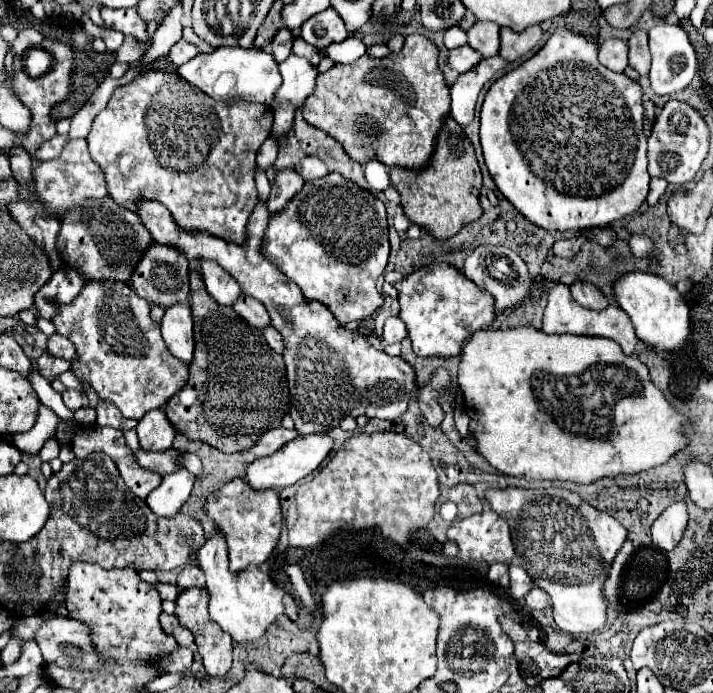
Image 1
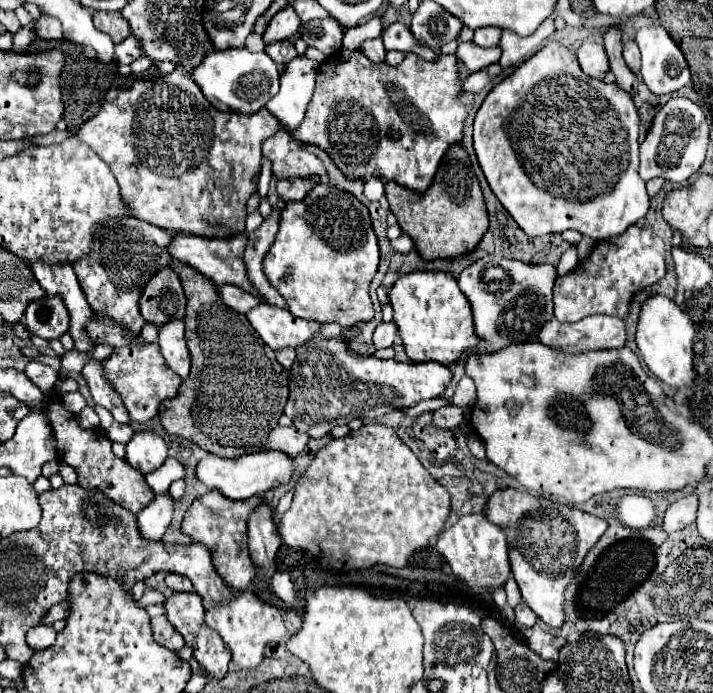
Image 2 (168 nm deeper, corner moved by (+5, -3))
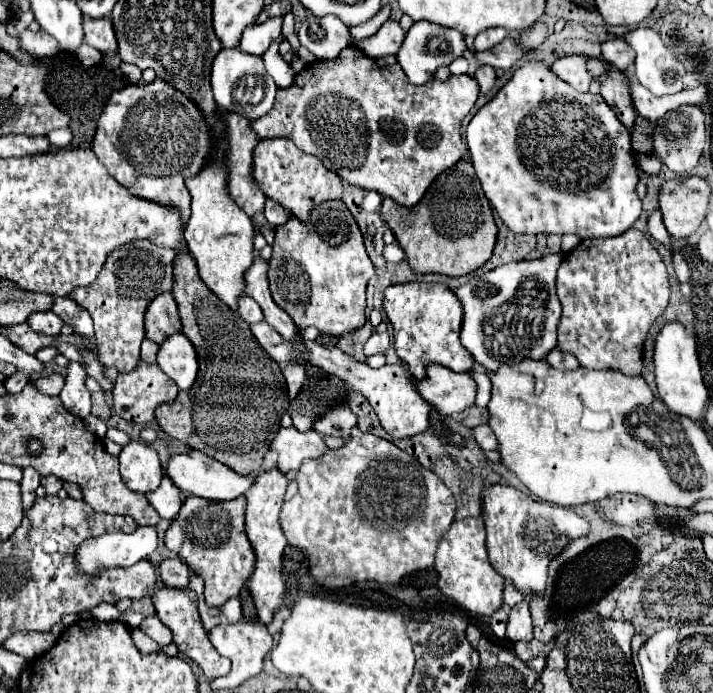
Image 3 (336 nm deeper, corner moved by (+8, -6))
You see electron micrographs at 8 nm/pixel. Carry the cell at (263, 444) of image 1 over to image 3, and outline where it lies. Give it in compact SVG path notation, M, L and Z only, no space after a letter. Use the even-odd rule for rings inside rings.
M296 427L280 429L272 441L272 449L278 451L278 465L284 473L298 471L306 459L322 457L328 451L320 433L312 429L300 433Z

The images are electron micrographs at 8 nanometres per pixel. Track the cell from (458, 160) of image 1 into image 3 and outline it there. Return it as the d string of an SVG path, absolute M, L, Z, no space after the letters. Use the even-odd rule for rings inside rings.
M460 161L460 165L454 165L448 171L444 171L442 175L438 175L438 179L432 183L428 195L432 197L432 207L430 207L428 199L424 199L420 205L416 205L412 209L402 207L388 197L384 197L384 201L382 201L380 213L382 213L384 221L388 223L388 227L392 229L398 245L404 249L404 253L408 257L406 261L412 267L412 271L416 271L416 273L440 273L440 275L448 275L448 277L462 277L462 275L468 275L468 273L476 271L478 267L482 267L494 253L498 227L494 223L490 201L486 199L484 191L480 189L480 181L474 173L472 163Z

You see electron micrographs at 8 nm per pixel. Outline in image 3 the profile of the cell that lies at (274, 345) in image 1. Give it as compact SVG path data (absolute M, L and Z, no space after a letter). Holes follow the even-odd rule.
M288 365L284 369L284 377L286 377L286 385L288 385L288 395L290 395L290 399L294 399L306 383L306 371L300 365Z

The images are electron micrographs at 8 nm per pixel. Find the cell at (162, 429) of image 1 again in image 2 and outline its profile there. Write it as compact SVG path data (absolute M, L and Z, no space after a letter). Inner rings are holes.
M139 430L129 440L125 458L133 468L137 468L139 472L147 474L147 472L157 470L165 462L167 444L153 430Z

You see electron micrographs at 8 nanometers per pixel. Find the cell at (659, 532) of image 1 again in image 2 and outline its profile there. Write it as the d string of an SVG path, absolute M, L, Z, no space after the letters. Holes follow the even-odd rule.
M689 494L689 496L683 496L683 498L675 500L665 512L663 530L667 534L679 532L681 528L695 522L695 512L697 512L697 496L695 494Z

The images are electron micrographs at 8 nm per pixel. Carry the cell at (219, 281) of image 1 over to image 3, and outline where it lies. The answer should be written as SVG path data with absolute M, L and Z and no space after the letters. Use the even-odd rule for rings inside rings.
M246 295L240 297L240 301L238 301L238 313L242 315L242 319L244 319L248 325L260 323L260 321L264 319L260 305L258 305L252 297L246 297Z

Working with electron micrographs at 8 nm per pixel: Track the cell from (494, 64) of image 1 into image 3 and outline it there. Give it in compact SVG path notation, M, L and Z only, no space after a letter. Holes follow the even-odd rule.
M482 65L482 67L478 67L478 71L474 73L474 79L478 81L478 85L480 85L480 91L482 91L482 93L488 93L488 91L494 87L496 75L494 75L494 69L492 69L492 67L488 67L488 65Z

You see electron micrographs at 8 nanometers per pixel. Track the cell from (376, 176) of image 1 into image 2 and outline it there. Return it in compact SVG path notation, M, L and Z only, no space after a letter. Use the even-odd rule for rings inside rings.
M367 178L364 184L364 195L367 200L379 200L383 196L385 182L381 178Z

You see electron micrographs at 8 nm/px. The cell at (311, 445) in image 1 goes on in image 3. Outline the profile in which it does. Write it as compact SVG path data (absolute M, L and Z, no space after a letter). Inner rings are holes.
M188 449L180 455L174 455L168 459L166 465L166 477L182 491L182 493L190 493L190 495L198 495L204 499L214 499L214 501L228 501L228 499L236 499L240 495L244 495L248 491L248 487L252 485L252 475L250 477L242 477L236 471L232 471L230 467L226 467L220 461L214 461L212 457L204 455L202 451L194 451Z

